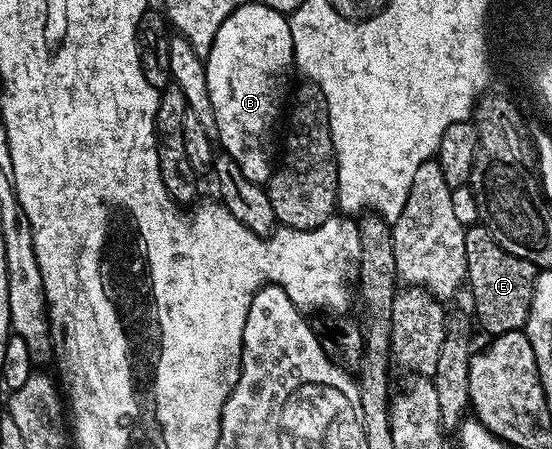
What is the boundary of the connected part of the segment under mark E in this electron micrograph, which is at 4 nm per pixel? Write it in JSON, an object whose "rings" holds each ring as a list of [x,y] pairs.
{"rings":[[[475,223],[464,230],[466,239],[466,278],[467,292],[472,295],[474,321],[488,332],[488,335],[518,331],[528,323],[530,307],[534,299],[536,274],[534,263],[526,259],[518,259],[518,255],[510,255],[494,239],[494,235],[483,223]]]}

